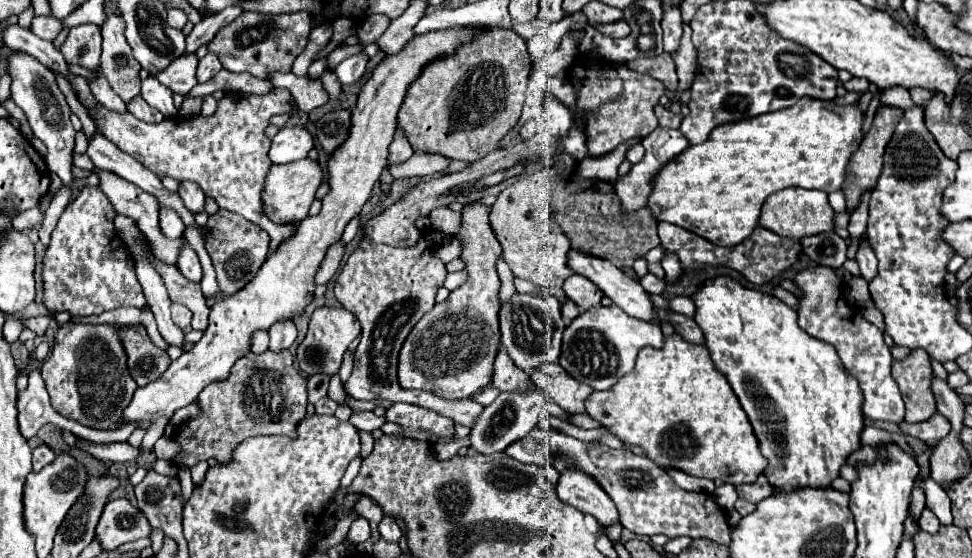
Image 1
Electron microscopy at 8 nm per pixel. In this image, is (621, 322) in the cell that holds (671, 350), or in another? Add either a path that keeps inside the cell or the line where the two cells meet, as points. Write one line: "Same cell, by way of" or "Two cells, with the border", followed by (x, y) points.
Two cells, with the border (595, 390), (610, 389), (612, 385), (618, 382), (620, 377), (634, 370), (638, 353), (644, 347), (660, 348), (663, 345), (664, 338)

